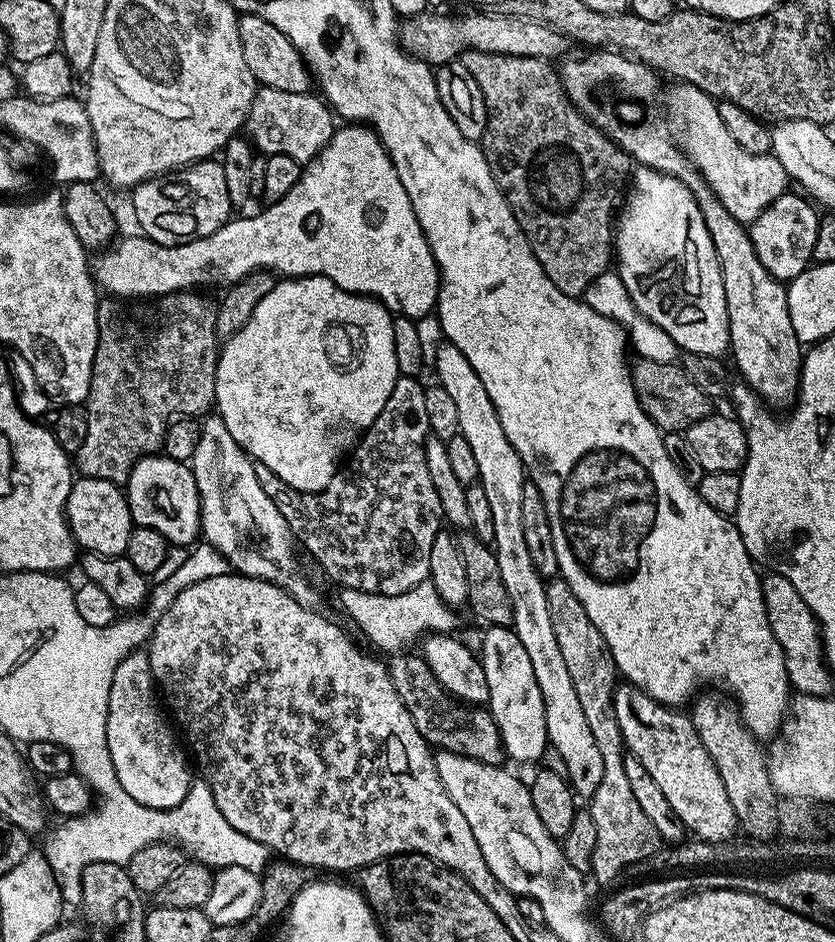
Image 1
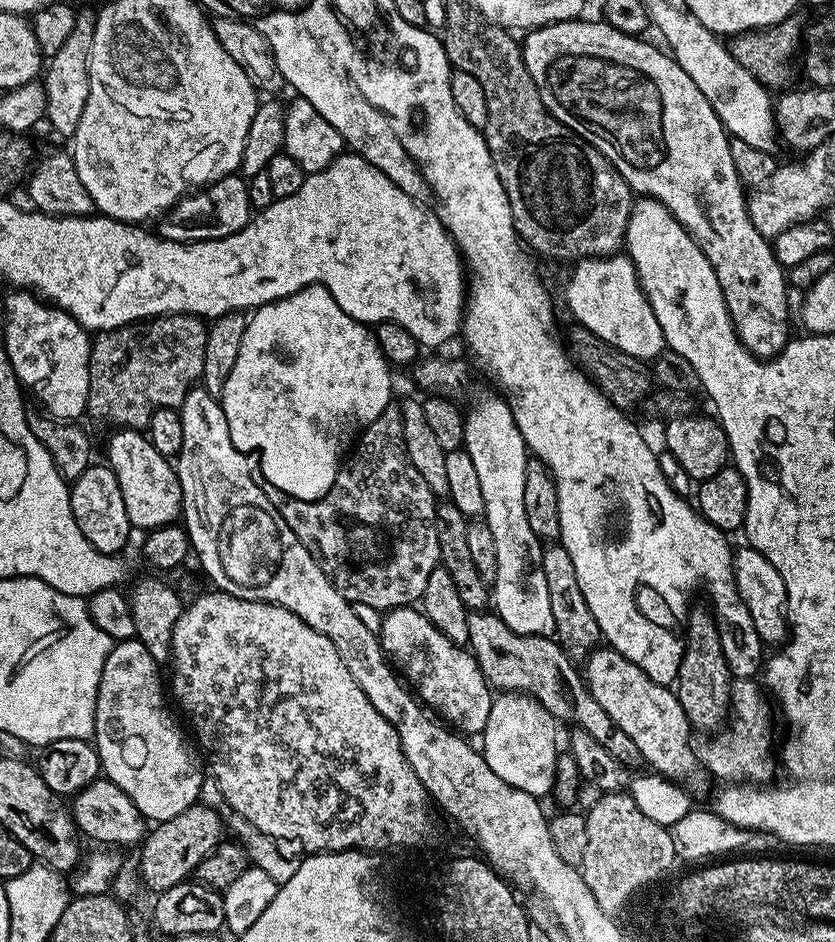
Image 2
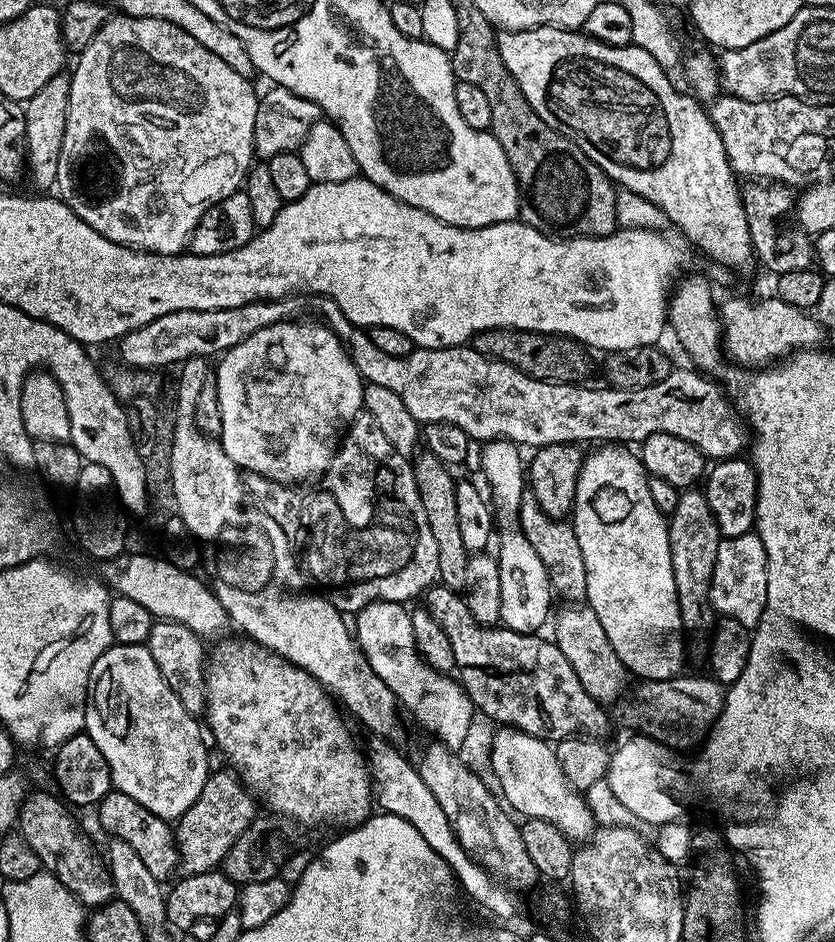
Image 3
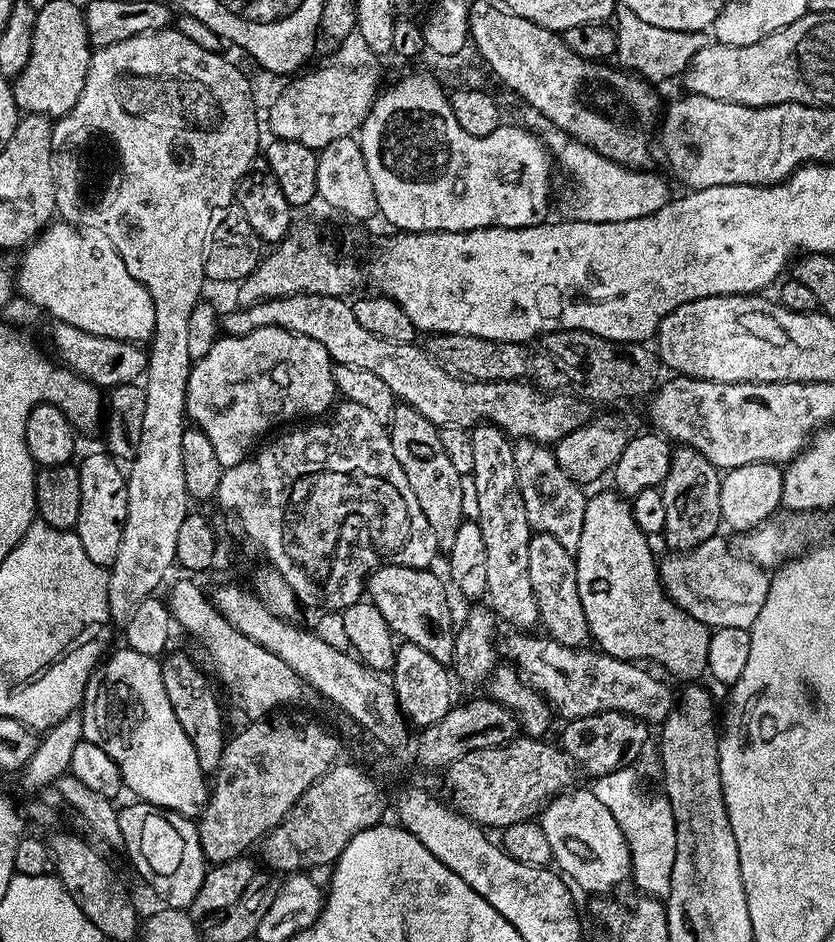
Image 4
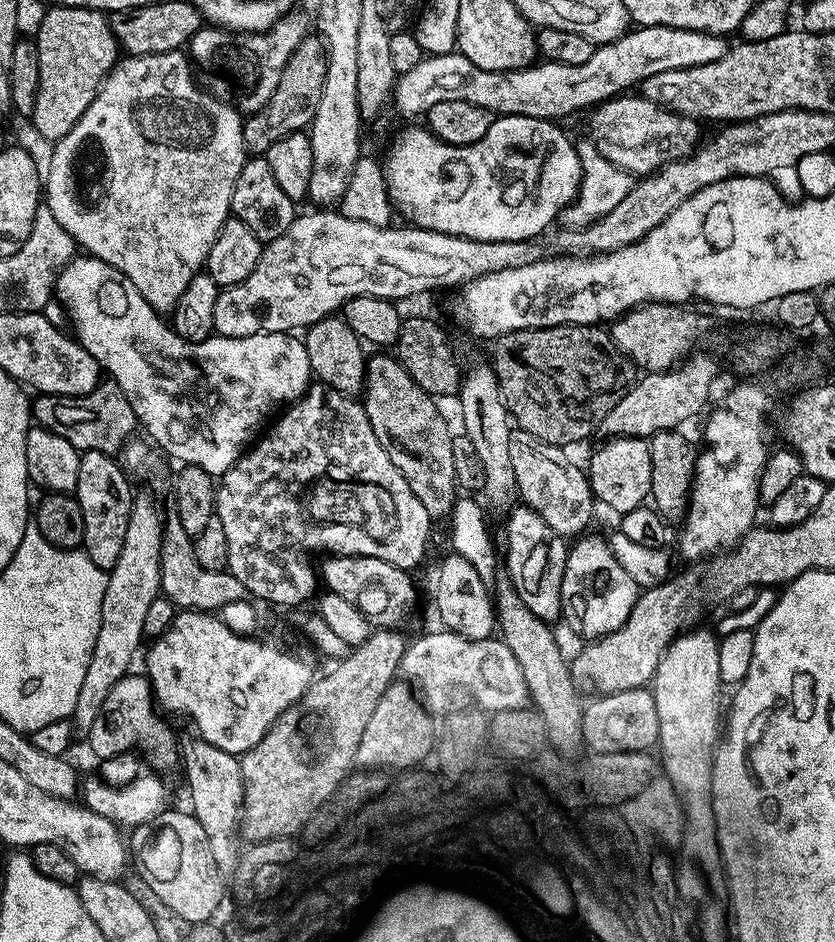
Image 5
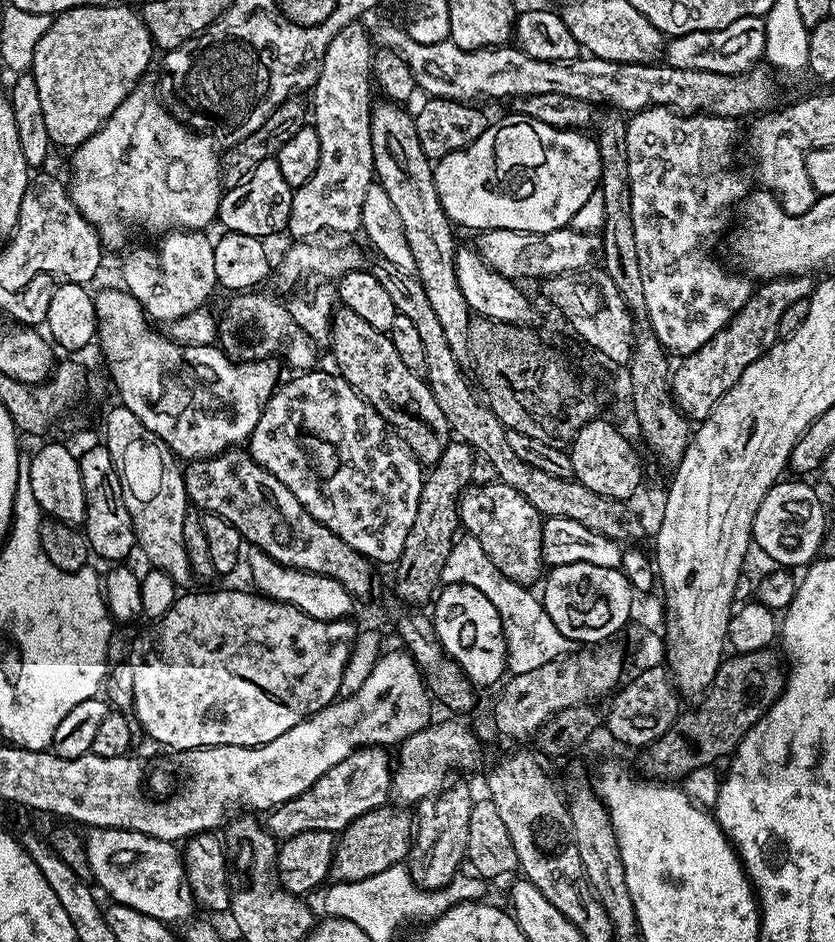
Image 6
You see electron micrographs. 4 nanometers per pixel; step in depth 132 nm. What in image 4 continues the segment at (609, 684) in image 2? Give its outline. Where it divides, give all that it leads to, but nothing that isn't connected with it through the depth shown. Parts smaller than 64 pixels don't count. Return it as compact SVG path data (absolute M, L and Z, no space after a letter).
M545 532L533 535L530 542L530 586L538 602L540 624L548 631L547 635L562 647L583 649L589 643L590 633L582 598L578 598L576 562L573 553Z

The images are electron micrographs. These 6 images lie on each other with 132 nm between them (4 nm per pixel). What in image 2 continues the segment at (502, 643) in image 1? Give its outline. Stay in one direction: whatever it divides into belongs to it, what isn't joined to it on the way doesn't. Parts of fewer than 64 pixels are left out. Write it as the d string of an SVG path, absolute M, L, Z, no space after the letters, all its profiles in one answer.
M500 692L490 706L490 716L482 733L484 748L482 755L486 766L526 794L544 798L551 793L556 769L556 728L557 721L534 699L523 692Z

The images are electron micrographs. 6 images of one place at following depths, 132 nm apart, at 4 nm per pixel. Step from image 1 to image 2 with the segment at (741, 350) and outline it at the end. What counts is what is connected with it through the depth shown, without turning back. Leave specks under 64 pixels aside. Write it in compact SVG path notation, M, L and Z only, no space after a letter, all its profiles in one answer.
M584 19L559 20L557 24L545 24L542 28L533 28L525 35L528 37L522 40L524 65L530 72L530 78L534 78L534 86L538 88L538 94L542 98L546 110L555 120L562 122L562 126L566 126L574 134L578 134L584 139L587 144L594 146L594 150L601 152L612 163L614 170L618 174L622 174L622 178L631 186L633 193L657 200L662 206L666 206L666 210L670 210L670 214L674 214L674 218L678 218L678 222L694 238L694 242L702 250L702 254L706 254L710 266L714 266L718 286L724 288L724 301L742 346L746 346L746 350L750 350L755 356L761 358L777 356L788 345L790 339L790 333L788 333L788 292L790 293L790 288L786 283L786 269L776 260L771 243L765 240L762 234L758 234L758 230L754 230L754 222L748 213L746 188L738 178L738 170L734 170L734 158L730 158L730 137L724 131L714 106L710 106L706 95L698 90L698 86L694 84L690 75L682 70L682 66L667 51L659 52L654 45L647 44L644 38L628 36L614 26L605 24L603 19Z

